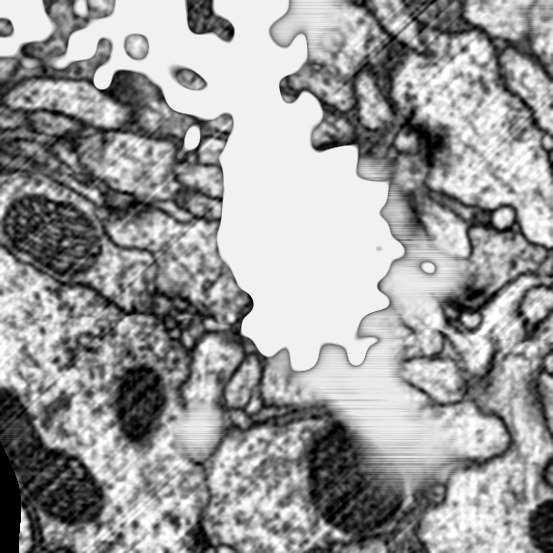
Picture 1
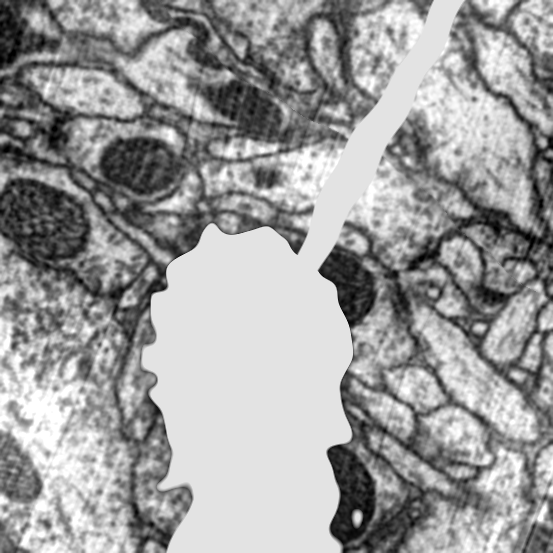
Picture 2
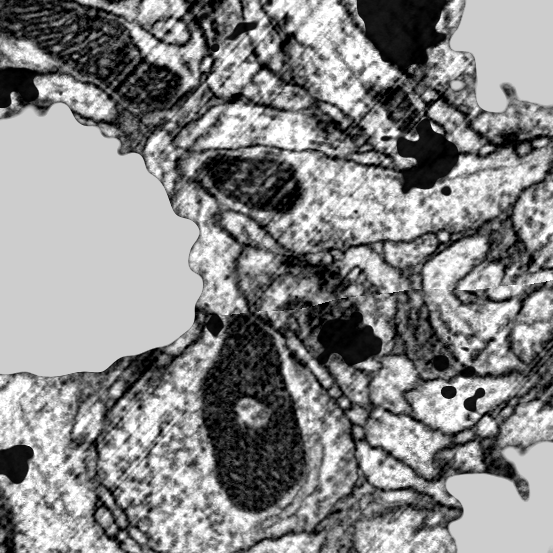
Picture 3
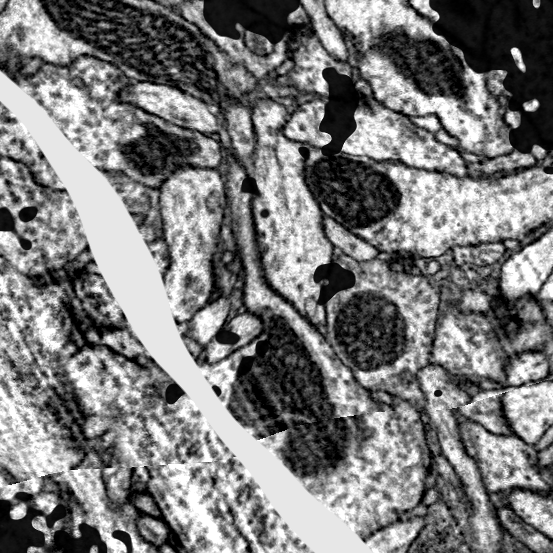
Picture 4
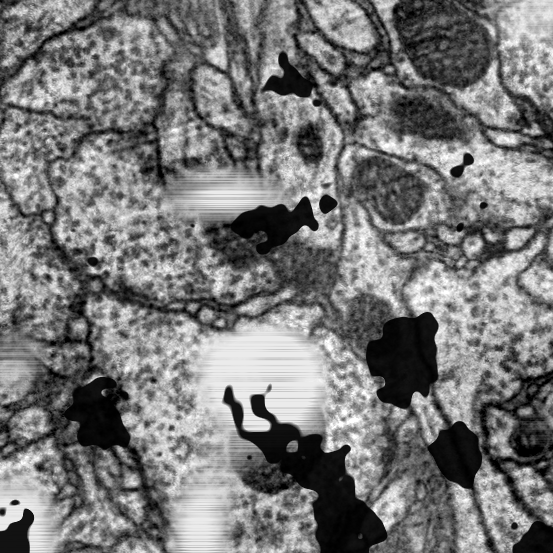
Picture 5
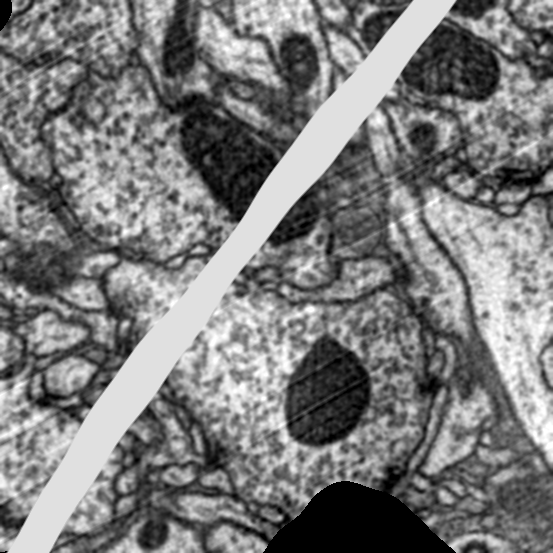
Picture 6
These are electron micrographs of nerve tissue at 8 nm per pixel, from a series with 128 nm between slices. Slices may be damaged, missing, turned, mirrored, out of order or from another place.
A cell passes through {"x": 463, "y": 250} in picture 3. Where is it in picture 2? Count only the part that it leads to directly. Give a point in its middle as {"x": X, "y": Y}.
{"x": 510, "y": 331}

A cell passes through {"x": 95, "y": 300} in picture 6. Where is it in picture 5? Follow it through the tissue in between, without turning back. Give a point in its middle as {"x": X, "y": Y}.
{"x": 79, "y": 328}

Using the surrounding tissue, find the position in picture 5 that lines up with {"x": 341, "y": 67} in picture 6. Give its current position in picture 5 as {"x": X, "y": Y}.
{"x": 351, "y": 137}

